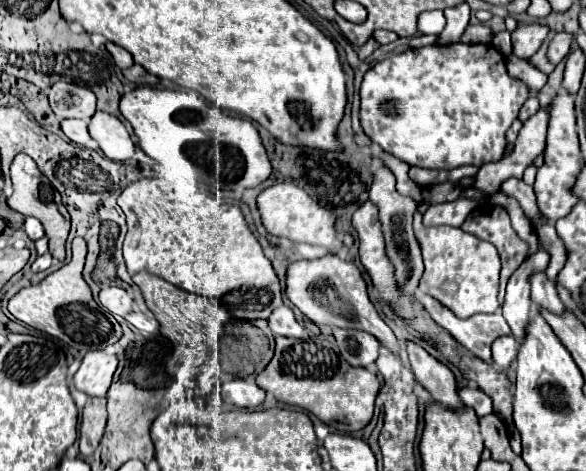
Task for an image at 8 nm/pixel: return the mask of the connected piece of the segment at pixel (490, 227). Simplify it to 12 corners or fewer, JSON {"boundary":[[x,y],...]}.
{"boundary":[[477,206],[463,232],[491,242],[501,258],[501,288],[529,244],[503,206]]}

